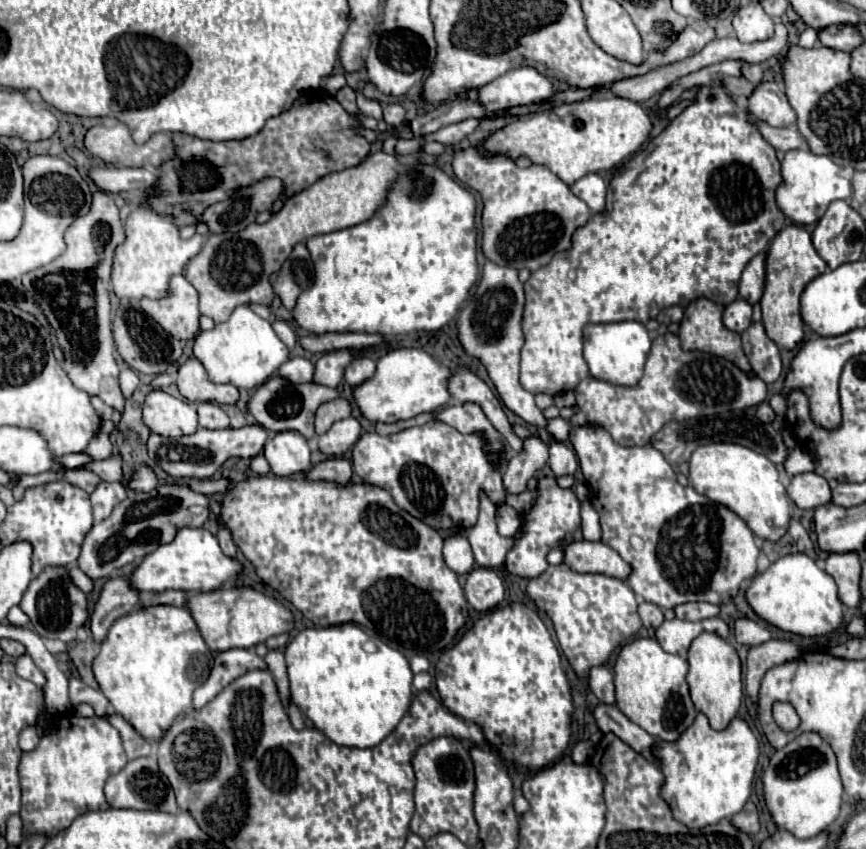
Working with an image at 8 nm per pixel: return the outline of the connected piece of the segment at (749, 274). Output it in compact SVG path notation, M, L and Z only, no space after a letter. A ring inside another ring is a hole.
M759 253L749 261L741 275L739 297L755 305L763 295L763 285L765 285L765 253Z

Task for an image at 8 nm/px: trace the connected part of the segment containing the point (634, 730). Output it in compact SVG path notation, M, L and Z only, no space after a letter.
M599 703L593 709L593 717L603 733L615 733L621 741L631 745L637 753L643 753L645 757L653 759L651 745L655 745L655 739L649 733L645 733L639 725L631 723L615 705Z

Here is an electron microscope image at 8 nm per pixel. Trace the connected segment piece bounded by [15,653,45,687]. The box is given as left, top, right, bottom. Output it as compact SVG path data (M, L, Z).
M27 653L21 655L19 659L15 659L15 667L17 667L17 673L19 673L23 679L29 679L29 681L33 681L37 687L43 687L45 675L43 675L43 671L39 671L39 667L33 663L33 659L31 659Z

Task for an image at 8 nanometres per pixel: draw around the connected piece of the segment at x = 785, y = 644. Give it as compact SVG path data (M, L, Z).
M769 639L749 649L745 687L747 687L747 697L753 701L755 707L759 707L759 687L763 675L779 663L797 659L801 653L803 647L797 641L789 641L789 639Z

